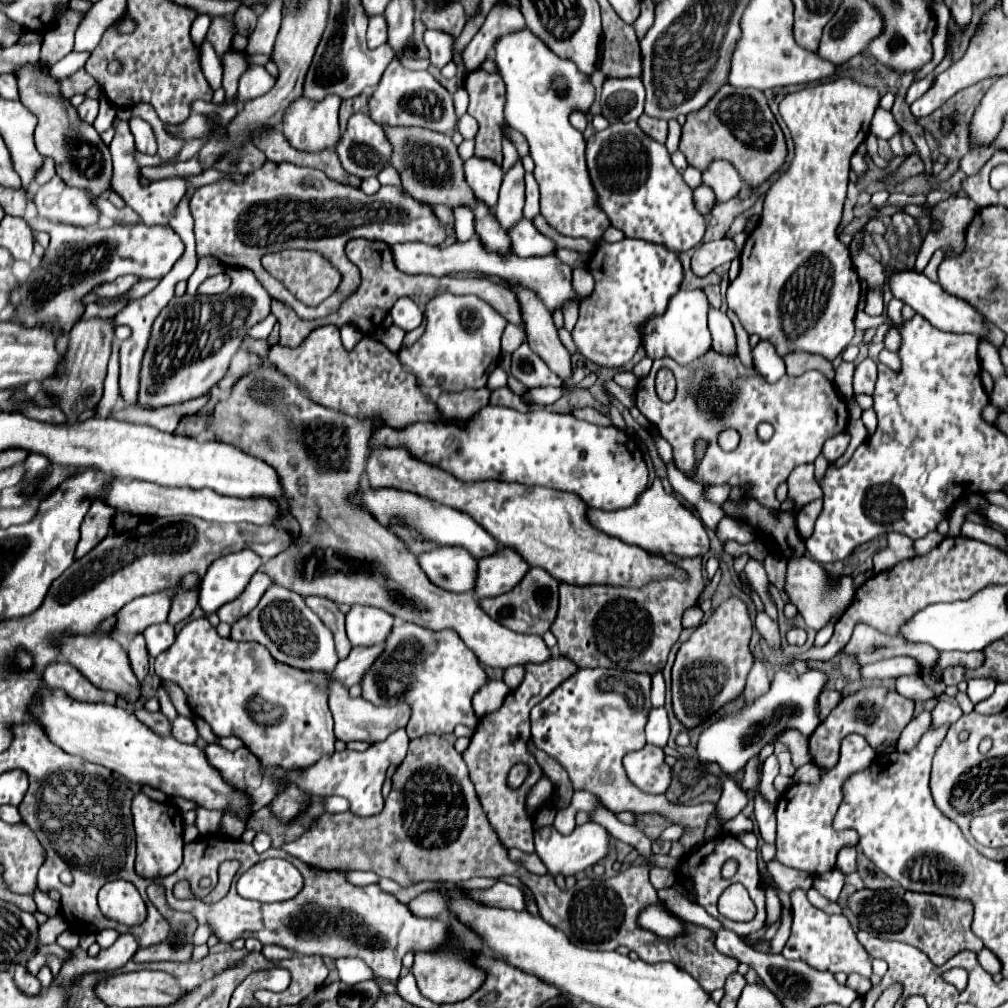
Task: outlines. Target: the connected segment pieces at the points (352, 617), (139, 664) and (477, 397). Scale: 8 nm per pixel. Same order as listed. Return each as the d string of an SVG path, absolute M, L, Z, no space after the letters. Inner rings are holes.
M352 606L346 614L346 632L352 646L374 646L388 638L394 626L394 616L378 608Z
M142 634L134 636L134 640L126 648L126 652L128 652L130 664L132 664L132 672L136 674L138 680L144 680L148 674L148 652L146 652L146 644L144 644L144 636Z
M478 388L478 390L464 390L464 392L442 392L438 398L438 408L448 418L470 418L474 412L482 410L488 404L490 388Z

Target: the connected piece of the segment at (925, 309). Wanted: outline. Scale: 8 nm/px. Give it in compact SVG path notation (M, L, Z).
M892 270L888 286L890 286L890 292L892 292L894 298L898 298L904 304L908 304L910 308L914 308L916 314L924 316L938 330L948 330L948 332L958 332L958 334L976 332L980 338L984 338L986 324L982 322L982 314L976 312L976 308L968 306L968 302L944 292L940 288L940 284L928 280L922 272L916 272L916 270Z

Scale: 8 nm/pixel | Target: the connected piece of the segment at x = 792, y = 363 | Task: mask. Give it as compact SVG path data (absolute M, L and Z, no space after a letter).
M788 352L784 356L784 364L786 364L786 374L788 376L800 376L808 370L818 370L826 378L832 378L830 374L834 374L832 362L824 360L822 356L812 356L812 354L806 354L806 352Z

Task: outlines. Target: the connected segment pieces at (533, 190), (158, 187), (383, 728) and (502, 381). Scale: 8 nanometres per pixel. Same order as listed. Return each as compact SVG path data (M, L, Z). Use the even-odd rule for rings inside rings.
M530 172L524 176L526 182L526 206L524 206L524 218L532 220L536 214L540 214L540 204L538 204L538 184Z
M116 120L116 134L114 134L114 140L110 142L110 154L112 154L112 164L114 164L110 190L116 192L118 196L122 196L126 206L130 206L136 214L140 214L144 224L162 224L164 226L164 224L168 224L168 216L174 212L178 202L184 198L186 182L182 178L174 176L174 178L156 180L148 186L142 186L140 166L134 160L134 152L136 152L136 148L134 148L134 138L132 138L132 132L128 128L128 122Z
M332 678L328 680L328 706L334 716L334 734L342 742L350 742L350 740L364 740L370 744L382 742L394 730L406 728L406 724L412 716L412 710L406 702L400 702L396 706L374 706L364 698L350 698L348 688L344 688L340 682L336 682Z
M498 366L498 368L492 370L492 374L490 374L490 378L488 378L488 386L490 386L490 388L504 387L507 384L507 379L508 375L504 368Z

